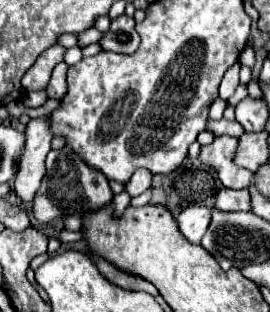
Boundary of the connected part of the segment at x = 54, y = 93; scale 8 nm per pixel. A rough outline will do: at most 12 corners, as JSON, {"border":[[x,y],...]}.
{"border":[[64,61],[54,67],[46,85],[48,99],[62,99],[66,95]]}

